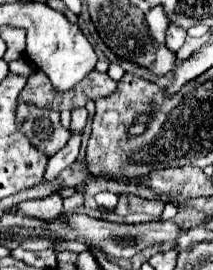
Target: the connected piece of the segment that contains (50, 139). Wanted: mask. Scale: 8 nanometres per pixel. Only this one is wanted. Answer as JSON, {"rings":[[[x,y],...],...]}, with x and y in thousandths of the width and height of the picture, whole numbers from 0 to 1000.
{"rings":[[[85,385],[75,467],[141,519],[150,541],[178,541],[216,578],[254,578],[291,541],[310,541],[329,489],[291,474],[282,422],[254,407],[188,407],[150,385]]]}

